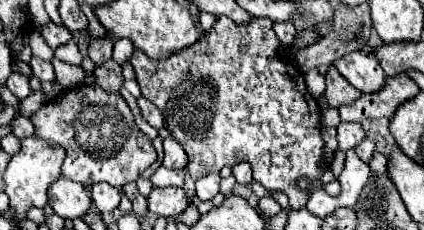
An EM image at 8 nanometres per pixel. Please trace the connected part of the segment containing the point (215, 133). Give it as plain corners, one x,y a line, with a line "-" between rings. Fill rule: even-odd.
218,17
214,27
194,45
184,47
166,59
150,59
136,49
130,63
136,71
142,95
164,113
166,129
186,151
186,169
194,181
208,173
220,173
222,167
234,167
248,161
254,179
268,191
286,193
290,207
296,211
306,205
312,191
322,187
322,175
328,167
324,167
324,143
320,139
320,107
318,101
310,97
296,63
284,59
270,19
258,17
250,25
234,25
228,17
-
300,179
310,179
310,191
300,189

